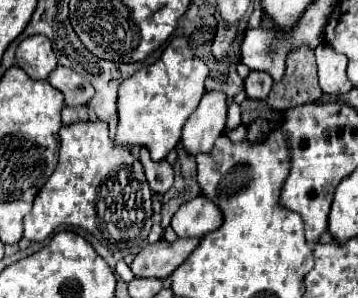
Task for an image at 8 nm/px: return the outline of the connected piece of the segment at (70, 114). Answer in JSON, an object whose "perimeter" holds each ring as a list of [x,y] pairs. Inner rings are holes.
{"perimeter":[[[63,107],[63,125],[75,123],[75,121],[87,121],[89,113],[87,107]]]}

